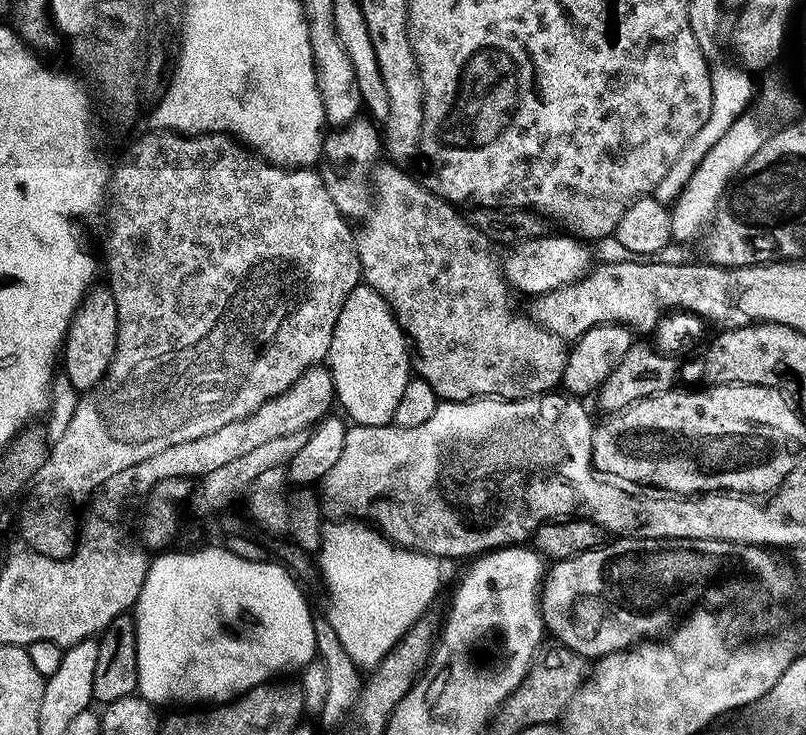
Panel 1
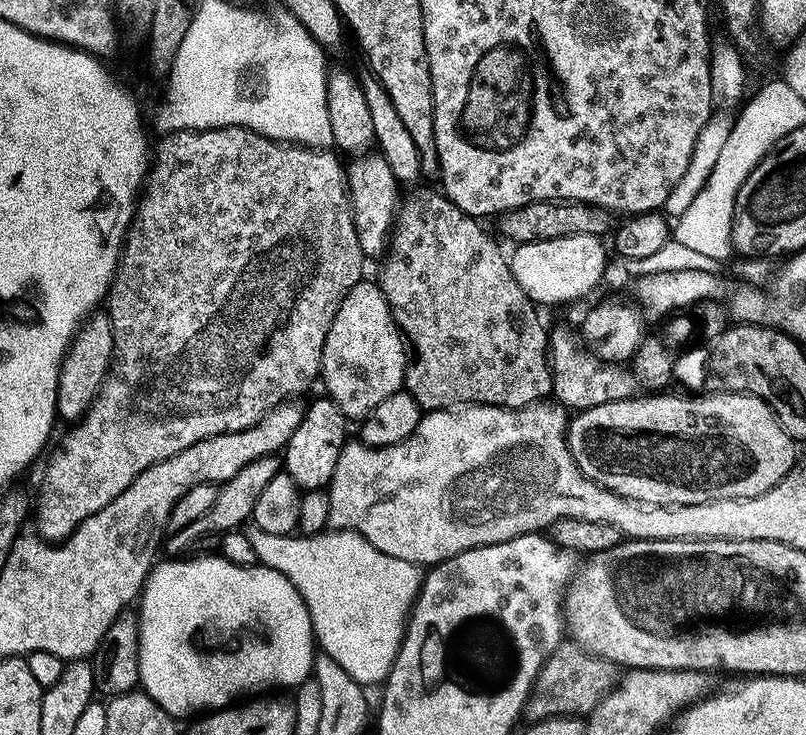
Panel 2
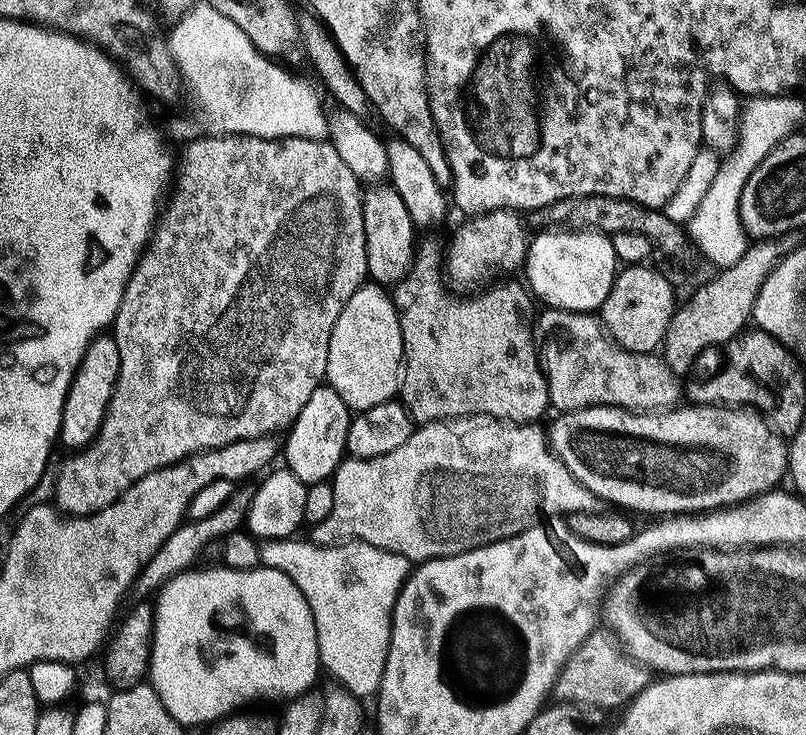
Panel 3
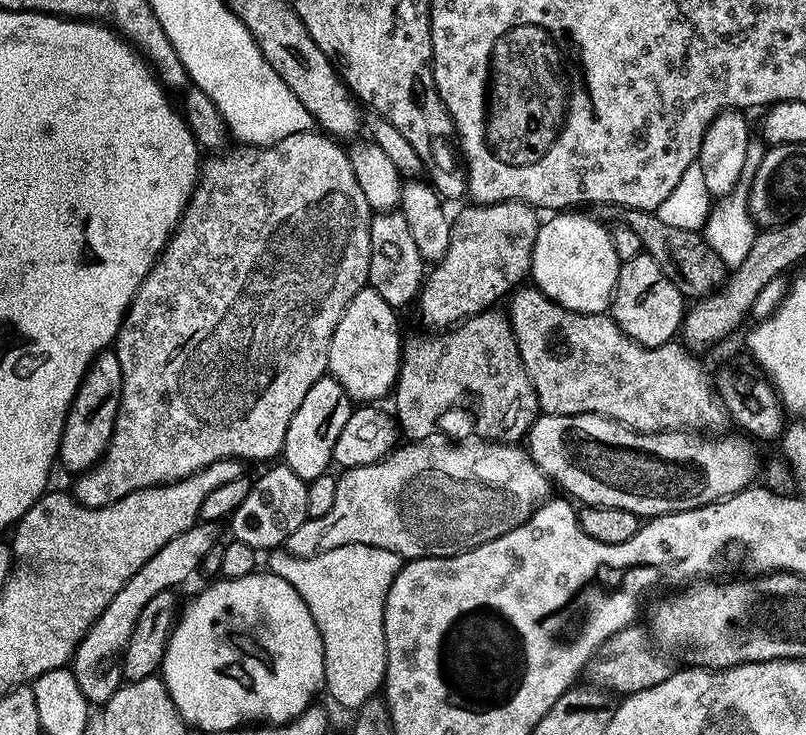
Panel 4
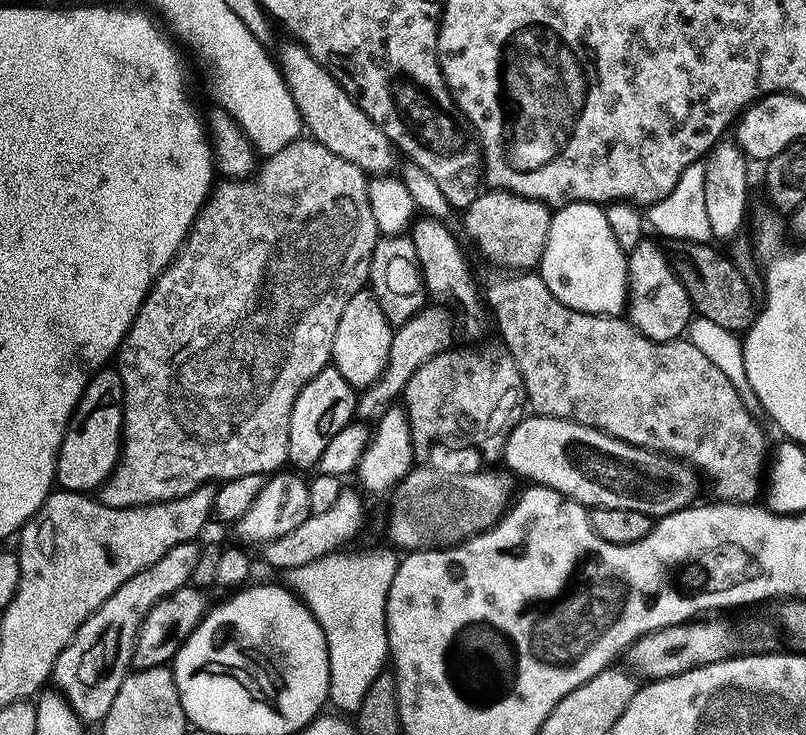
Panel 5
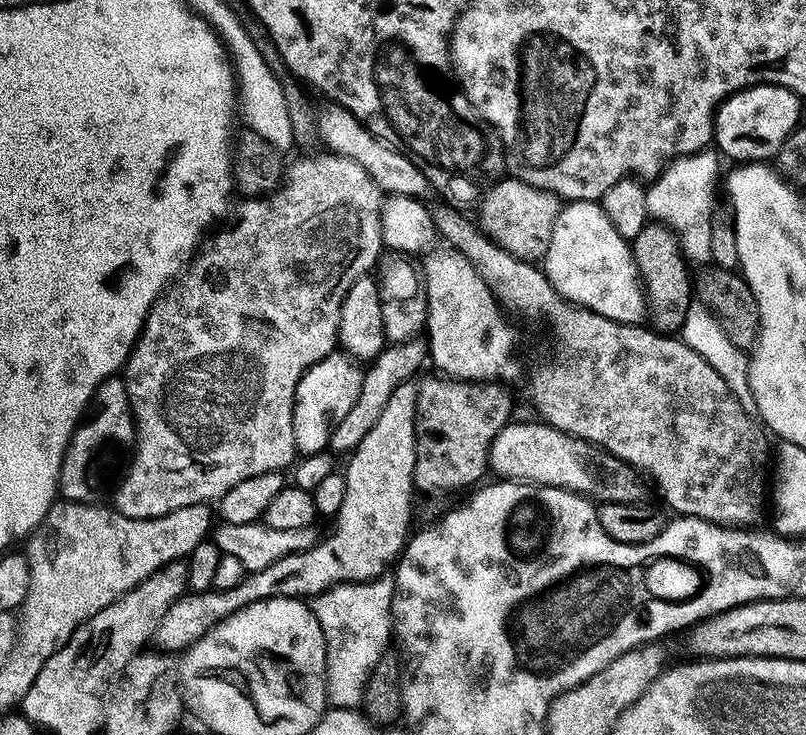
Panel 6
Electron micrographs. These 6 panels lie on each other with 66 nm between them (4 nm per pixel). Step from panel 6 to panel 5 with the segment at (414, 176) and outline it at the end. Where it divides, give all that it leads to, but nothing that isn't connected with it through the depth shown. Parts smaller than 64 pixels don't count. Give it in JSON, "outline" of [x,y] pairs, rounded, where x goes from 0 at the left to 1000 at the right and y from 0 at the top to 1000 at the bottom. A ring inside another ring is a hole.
{"outline":[[[354,53],[347,65],[345,91],[352,103],[355,117],[365,133],[365,144],[372,151],[372,162],[381,184],[392,190],[409,210],[439,220],[454,237],[481,237],[493,227],[493,203],[474,182],[474,177],[429,128],[427,118],[412,105],[411,97],[390,80],[375,61],[366,54]]]}

